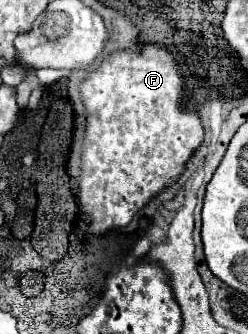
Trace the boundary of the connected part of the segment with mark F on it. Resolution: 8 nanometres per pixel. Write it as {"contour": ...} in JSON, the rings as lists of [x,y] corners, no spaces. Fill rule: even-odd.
{"contour":[[[142,46],[138,50],[114,50],[98,70],[86,74],[80,82],[80,96],[86,106],[86,132],[80,156],[78,200],[90,222],[80,226],[80,236],[104,236],[110,230],[126,228],[128,222],[154,196],[172,186],[184,172],[190,156],[200,148],[204,138],[202,122],[196,114],[182,110],[182,74],[170,52],[158,46]]]}

